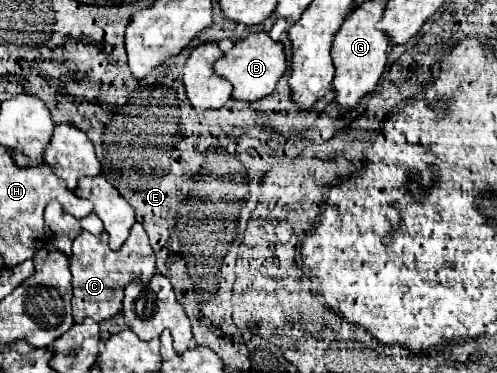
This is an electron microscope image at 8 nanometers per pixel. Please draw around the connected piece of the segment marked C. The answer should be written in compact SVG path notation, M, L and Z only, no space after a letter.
M136 222L130 230L128 240L118 252L108 248L106 232L100 236L94 236L82 230L72 244L70 270L72 270L72 288L74 288L74 298L72 298L74 322L80 324L84 318L102 322L120 314L124 286L128 282L134 282L134 280L140 280L140 284L150 282L150 276L156 274L156 258L154 258L154 250L148 244L148 236L142 224Z

